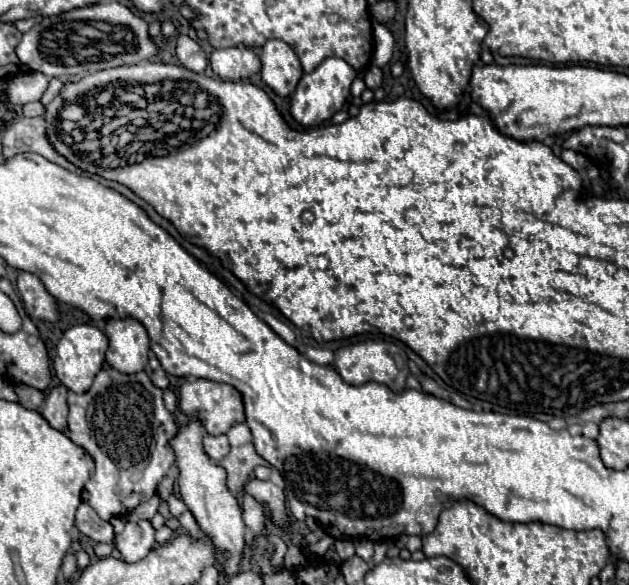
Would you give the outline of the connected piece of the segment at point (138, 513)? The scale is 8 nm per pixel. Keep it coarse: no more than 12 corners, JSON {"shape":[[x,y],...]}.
{"shape":[[155,494],[140,504],[127,520],[149,520],[158,512],[162,503]]}

